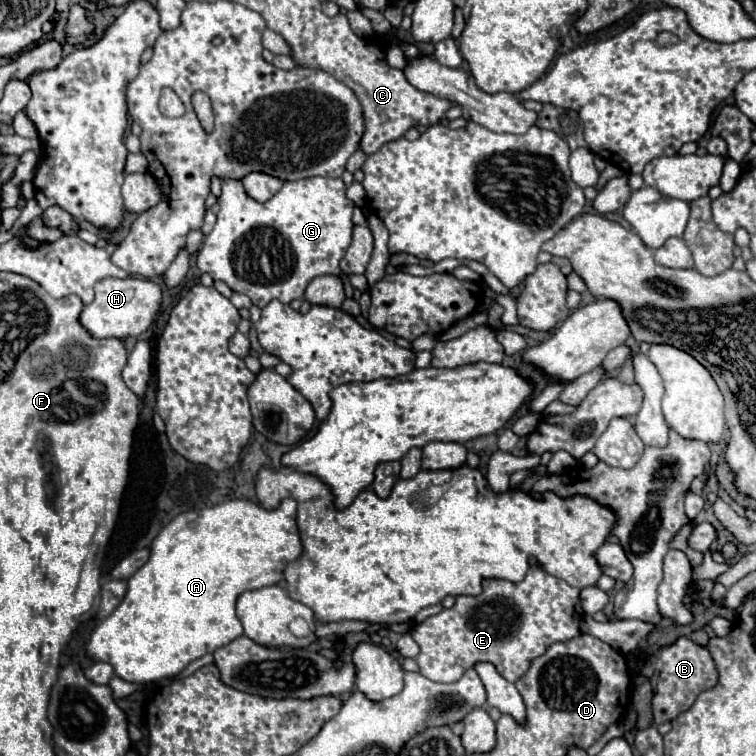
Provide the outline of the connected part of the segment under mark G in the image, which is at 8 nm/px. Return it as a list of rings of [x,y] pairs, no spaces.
[[[308,177],[308,179],[298,179],[298,181],[286,181],[284,187],[270,199],[270,201],[264,201],[264,203],[258,203],[254,201],[246,191],[244,191],[244,185],[240,179],[224,179],[222,181],[222,195],[218,199],[218,205],[220,205],[220,211],[218,211],[218,221],[212,229],[210,235],[204,237],[204,243],[200,247],[200,251],[196,253],[196,265],[200,271],[204,273],[210,273],[214,281],[222,281],[226,283],[232,291],[236,293],[244,293],[250,297],[250,301],[256,305],[256,307],[264,307],[268,305],[272,299],[280,299],[282,303],[290,303],[292,299],[302,299],[304,297],[304,291],[306,291],[306,285],[318,277],[318,275],[338,275],[340,273],[340,259],[344,257],[346,249],[350,247],[350,241],[352,241],[352,209],[354,209],[354,203],[346,197],[346,187],[342,183],[342,179],[330,179],[330,177]]]

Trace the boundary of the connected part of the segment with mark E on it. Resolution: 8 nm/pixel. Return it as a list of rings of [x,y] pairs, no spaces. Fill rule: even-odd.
[[[532,565],[528,569],[526,579],[520,583],[488,579],[482,583],[482,587],[484,587],[484,591],[478,597],[460,595],[452,609],[444,609],[442,613],[428,617],[426,621],[422,621],[410,629],[412,639],[420,645],[416,663],[420,667],[420,673],[426,675],[428,679],[440,681],[440,683],[454,683],[464,675],[464,671],[472,669],[474,663],[490,661],[496,665],[498,673],[504,679],[514,683],[528,671],[530,661],[540,657],[552,643],[568,641],[568,639],[574,639],[580,635],[580,622],[584,612],[581,601],[578,599],[578,589],[570,586],[564,580],[544,573],[536,565]]]

